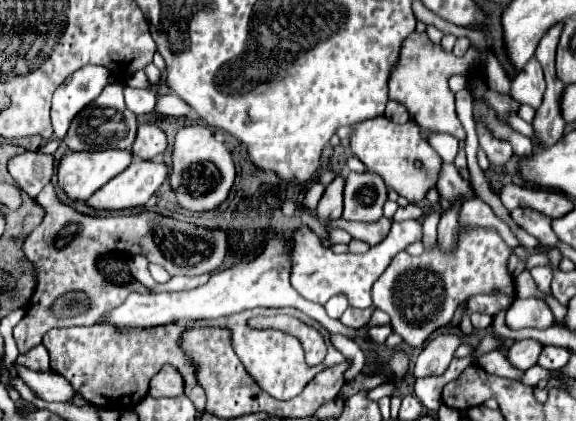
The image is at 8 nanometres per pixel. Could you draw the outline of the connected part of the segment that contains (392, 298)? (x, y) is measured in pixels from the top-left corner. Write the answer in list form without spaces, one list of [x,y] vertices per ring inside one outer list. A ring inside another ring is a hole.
[[[476,228],[468,232],[468,236],[460,236],[456,252],[450,254],[440,252],[438,246],[434,246],[432,250],[420,256],[410,256],[406,252],[400,252],[392,258],[384,274],[374,282],[372,302],[376,308],[384,310],[392,318],[392,330],[398,332],[406,344],[422,346],[424,340],[438,328],[438,324],[446,324],[446,318],[454,316],[454,300],[464,300],[470,294],[496,294],[496,292],[502,292],[512,300],[516,298],[514,276],[508,270],[508,258],[510,258],[510,248],[504,244],[504,240],[500,240],[500,236],[496,236],[496,232],[492,232],[492,228],[490,230]]]

